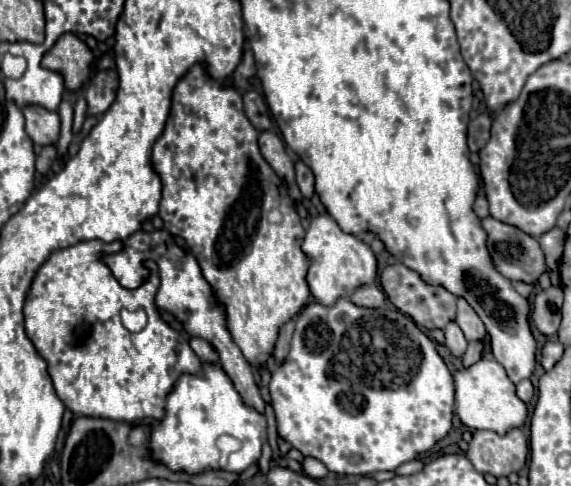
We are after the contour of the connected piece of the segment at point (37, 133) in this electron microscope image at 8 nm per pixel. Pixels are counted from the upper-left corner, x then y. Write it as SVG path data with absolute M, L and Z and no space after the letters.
M39 105L23 107L25 131L37 145L57 143L59 139L59 113Z

